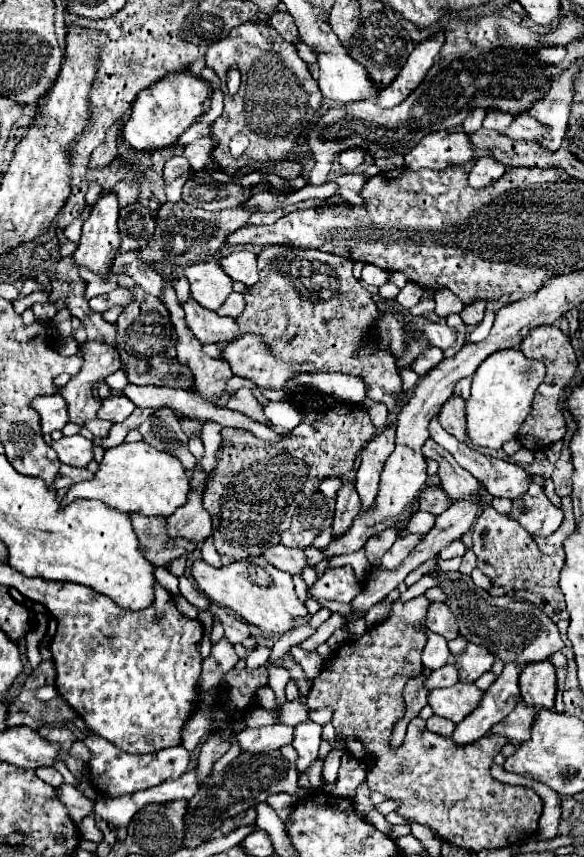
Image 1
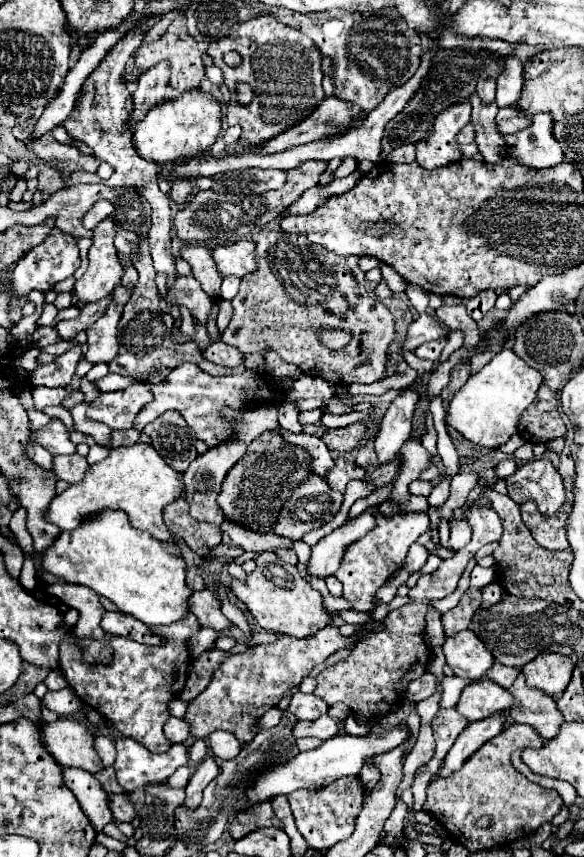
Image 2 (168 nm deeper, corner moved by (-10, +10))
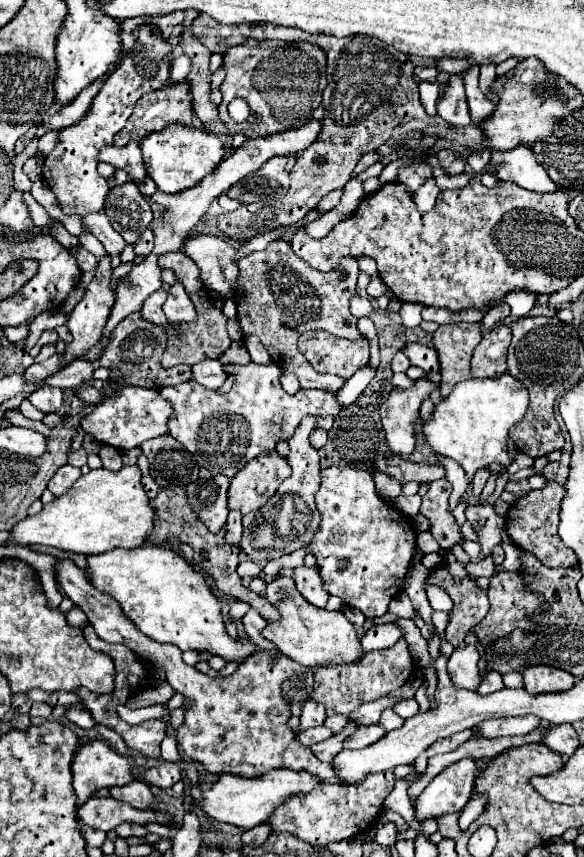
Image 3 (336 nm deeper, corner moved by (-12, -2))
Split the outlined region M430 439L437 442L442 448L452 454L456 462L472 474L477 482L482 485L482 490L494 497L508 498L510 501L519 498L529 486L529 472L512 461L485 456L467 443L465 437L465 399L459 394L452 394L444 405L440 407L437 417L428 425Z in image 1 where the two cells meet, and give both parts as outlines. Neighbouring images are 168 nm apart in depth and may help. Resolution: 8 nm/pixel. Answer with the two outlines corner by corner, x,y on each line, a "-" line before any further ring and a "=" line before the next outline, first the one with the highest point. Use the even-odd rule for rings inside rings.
452,394
444,405
440,407
437,422
451,436
455,436
461,442
467,442
465,437
465,399
459,394
=
437,417
433,418
428,425
430,439
437,442
442,448
448,450
452,454
456,462
472,474
477,482
482,485
482,490
494,497
508,498
510,501
514,498
519,498
529,486
529,472
524,470
520,465
514,464
512,461
498,459
492,456
485,456
477,451
477,448
472,447
467,442
457,440
455,436
451,436
437,422

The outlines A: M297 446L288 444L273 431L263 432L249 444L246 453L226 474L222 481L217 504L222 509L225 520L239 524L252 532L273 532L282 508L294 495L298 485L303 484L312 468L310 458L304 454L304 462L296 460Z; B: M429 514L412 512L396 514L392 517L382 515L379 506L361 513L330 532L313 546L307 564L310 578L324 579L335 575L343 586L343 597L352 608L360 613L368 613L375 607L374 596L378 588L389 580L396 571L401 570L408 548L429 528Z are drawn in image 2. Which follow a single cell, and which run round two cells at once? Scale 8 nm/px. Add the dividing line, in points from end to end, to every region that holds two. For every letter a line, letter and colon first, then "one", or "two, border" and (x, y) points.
A: one
B: two, border (379, 511), (375, 517), (374, 526), (345, 550), (335, 574)

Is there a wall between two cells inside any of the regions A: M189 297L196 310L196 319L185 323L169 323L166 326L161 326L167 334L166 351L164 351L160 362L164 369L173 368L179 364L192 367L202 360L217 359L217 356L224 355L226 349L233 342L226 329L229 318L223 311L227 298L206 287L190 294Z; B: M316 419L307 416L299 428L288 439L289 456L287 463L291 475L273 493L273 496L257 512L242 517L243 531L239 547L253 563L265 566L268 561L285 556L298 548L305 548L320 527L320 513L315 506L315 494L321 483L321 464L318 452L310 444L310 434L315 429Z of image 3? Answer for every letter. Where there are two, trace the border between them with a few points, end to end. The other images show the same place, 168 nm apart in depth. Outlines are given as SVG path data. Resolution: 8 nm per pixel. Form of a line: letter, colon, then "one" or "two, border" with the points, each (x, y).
A: one
B: one

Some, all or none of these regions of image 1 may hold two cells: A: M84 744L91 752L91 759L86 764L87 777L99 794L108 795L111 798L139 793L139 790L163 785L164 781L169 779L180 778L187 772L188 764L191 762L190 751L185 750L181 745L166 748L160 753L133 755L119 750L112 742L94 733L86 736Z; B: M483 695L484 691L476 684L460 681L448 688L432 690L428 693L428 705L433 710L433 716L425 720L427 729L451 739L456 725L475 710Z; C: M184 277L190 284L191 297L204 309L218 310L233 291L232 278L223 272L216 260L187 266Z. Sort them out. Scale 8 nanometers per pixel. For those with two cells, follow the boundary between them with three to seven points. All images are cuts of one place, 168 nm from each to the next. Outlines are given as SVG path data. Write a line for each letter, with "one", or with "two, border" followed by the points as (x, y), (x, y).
A: one
B: two, border (433, 715), (445, 717), (455, 725)
C: one

